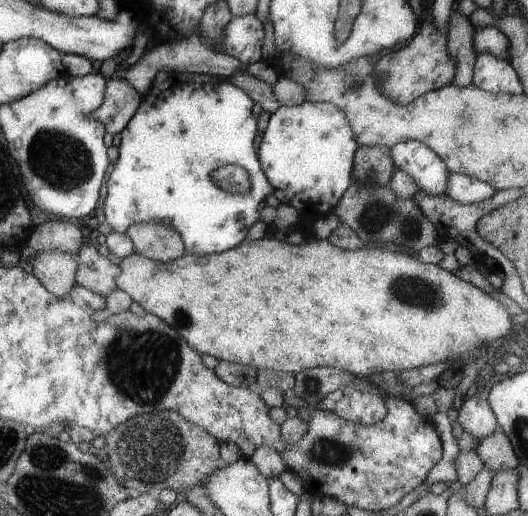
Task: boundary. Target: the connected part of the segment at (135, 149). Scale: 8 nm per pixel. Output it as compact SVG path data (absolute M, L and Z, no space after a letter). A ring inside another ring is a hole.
M170 72L167 75L166 80L151 86L148 94L143 97L143 101L140 103L138 110L132 115L132 118L124 127L124 130L120 131L122 139L119 146L119 156L108 181L109 192L105 199L105 205L103 206L105 220L110 224L112 230L117 233L125 233L128 227L134 223L161 223L162 225L167 225L181 236L185 244L185 252L188 254L214 254L214 252L230 250L230 248L238 246L238 244L246 238L248 228L250 228L256 220L260 220L258 204L260 204L262 200L266 200L273 192L273 186L262 170L262 165L258 160L256 148L254 147L254 137L256 136L256 132L258 132L258 128L256 127L258 120L252 113L252 106L254 106L255 102L248 96L248 93L243 88L236 86L228 79L220 80L218 77L206 73ZM224 165L240 165L249 172L251 187L245 195L229 193L223 188L216 186L211 172Z

